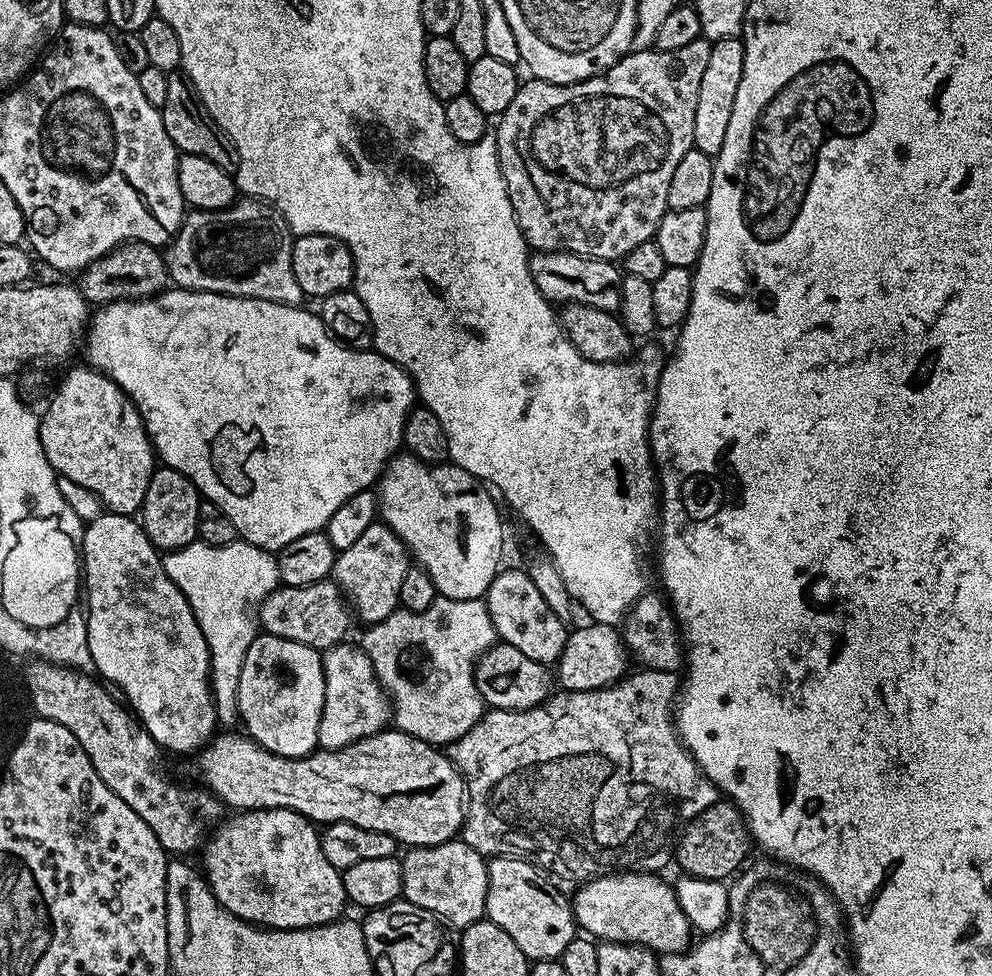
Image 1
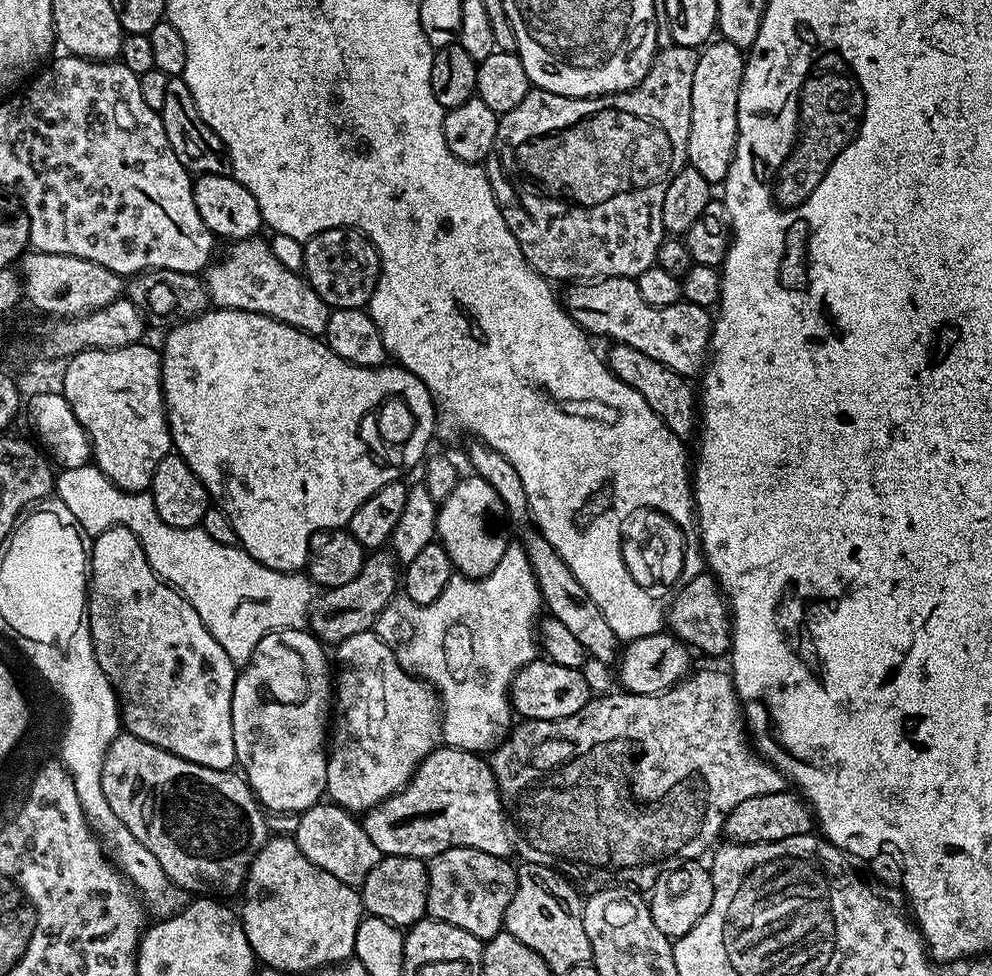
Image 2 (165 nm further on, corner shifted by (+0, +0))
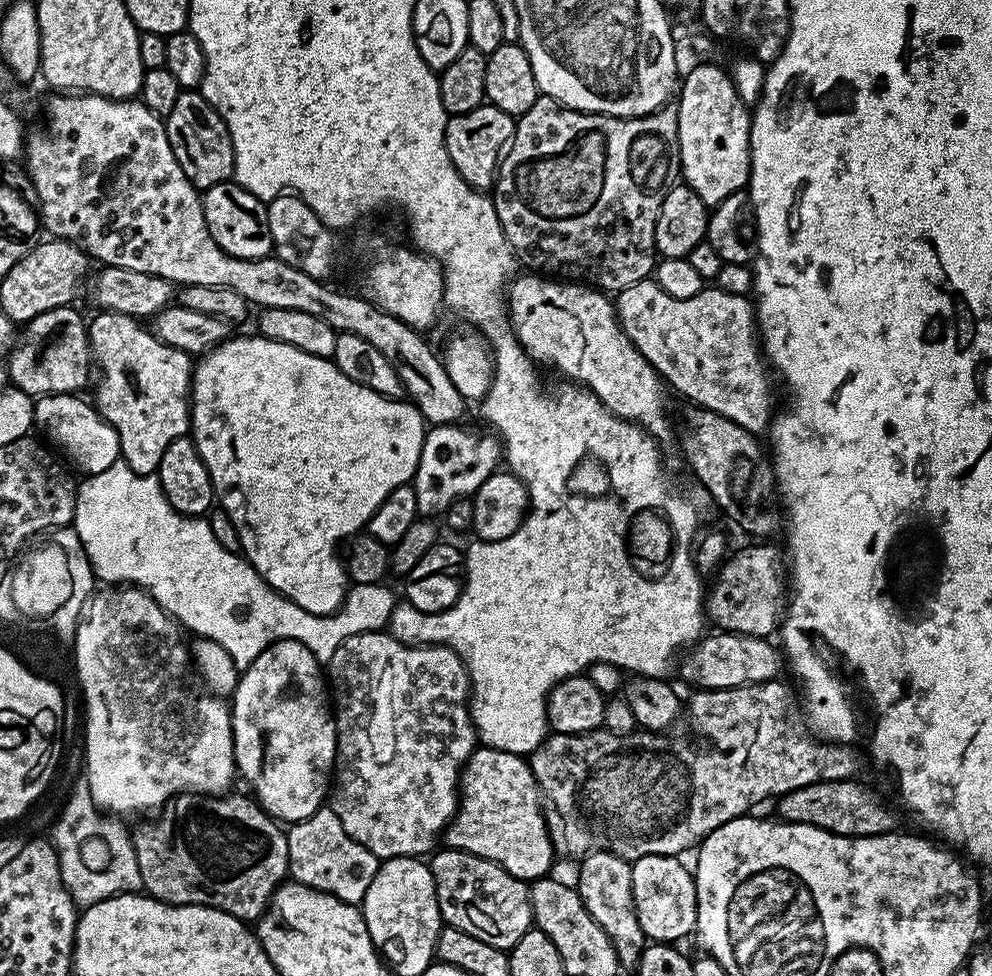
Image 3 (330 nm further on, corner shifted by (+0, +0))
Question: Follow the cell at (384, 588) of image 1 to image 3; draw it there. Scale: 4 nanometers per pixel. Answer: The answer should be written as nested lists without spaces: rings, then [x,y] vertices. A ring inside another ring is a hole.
[[[438,424],[424,434],[422,454],[411,486],[418,498],[418,510],[424,518],[447,513],[455,500],[475,497],[476,492],[502,464],[502,444],[495,435],[483,436],[460,424]]]

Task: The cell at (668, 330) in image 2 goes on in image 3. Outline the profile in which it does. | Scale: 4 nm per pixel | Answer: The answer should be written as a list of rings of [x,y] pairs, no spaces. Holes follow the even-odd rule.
[[[649,278],[638,282],[634,286],[630,286],[626,290],[615,293],[614,303],[616,305],[616,316],[620,320],[620,325],[626,334],[626,338],[630,338],[630,342],[634,342],[638,354],[642,354],[642,358],[646,358],[646,362],[650,362],[652,369],[660,374],[661,381],[663,381],[671,391],[673,388],[678,395],[685,396],[685,398],[688,399],[687,403],[689,405],[712,410],[714,414],[718,414],[722,418],[728,418],[730,422],[738,422],[738,426],[742,426],[750,433],[767,433],[774,419],[774,411],[772,412],[772,384],[768,381],[770,368],[766,363],[765,357],[762,355],[762,344],[758,339],[754,304],[748,296],[726,294],[726,290],[715,286],[706,286],[701,292],[694,294],[694,298],[670,298],[670,294],[666,294],[666,290],[662,290],[662,286],[658,286],[655,279]]]

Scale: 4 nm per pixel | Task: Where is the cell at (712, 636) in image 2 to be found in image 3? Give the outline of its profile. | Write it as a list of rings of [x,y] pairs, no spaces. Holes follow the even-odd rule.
[[[752,542],[749,548],[740,548],[736,553],[729,555],[727,559],[719,565],[715,573],[716,581],[712,588],[707,589],[704,601],[704,610],[709,621],[712,620],[715,626],[722,632],[736,632],[740,636],[763,636],[771,637],[779,629],[786,611],[786,556],[780,552],[772,542]]]

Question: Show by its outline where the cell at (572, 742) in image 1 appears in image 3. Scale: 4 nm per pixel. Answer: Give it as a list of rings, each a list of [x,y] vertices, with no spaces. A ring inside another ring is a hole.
[[[783,679],[768,680],[765,684],[747,684],[737,688],[714,688],[700,690],[695,693],[692,701],[687,701],[686,712],[692,715],[692,724],[702,739],[697,742],[696,748],[692,744],[683,744],[680,740],[667,740],[667,735],[653,734],[647,730],[636,730],[633,736],[619,736],[616,732],[583,732],[582,734],[566,734],[557,732],[549,735],[544,743],[536,747],[531,753],[530,763],[536,785],[540,788],[542,804],[544,807],[544,820],[548,824],[553,851],[560,857],[566,856],[581,859],[594,851],[612,851],[614,855],[621,856],[623,860],[634,861],[647,856],[680,856],[687,848],[695,849],[704,837],[709,836],[718,826],[730,822],[734,818],[745,815],[755,804],[763,802],[767,796],[779,798],[785,796],[790,790],[805,788],[823,780],[850,780],[857,775],[860,760],[855,756],[851,747],[843,744],[833,744],[827,740],[817,738],[803,723],[796,724],[796,716],[792,713],[792,696],[783,684]]]

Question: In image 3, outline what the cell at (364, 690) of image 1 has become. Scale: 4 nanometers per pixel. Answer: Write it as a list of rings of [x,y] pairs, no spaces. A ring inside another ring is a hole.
[[[367,632],[358,634],[354,638],[346,638],[338,650],[334,650],[334,658],[327,661],[326,676],[330,681],[330,692],[334,697],[334,719],[336,722],[336,763],[334,765],[334,779],[330,784],[330,807],[334,814],[338,814],[338,822],[342,822],[342,830],[354,838],[370,854],[380,857],[381,861],[395,856],[423,857],[423,852],[431,853],[437,847],[442,833],[456,815],[458,803],[458,785],[460,783],[460,769],[470,758],[470,754],[478,747],[478,737],[472,727],[472,713],[470,711],[470,685],[468,671],[460,661],[460,655],[451,648],[439,646],[409,646],[394,638],[391,632]]]

